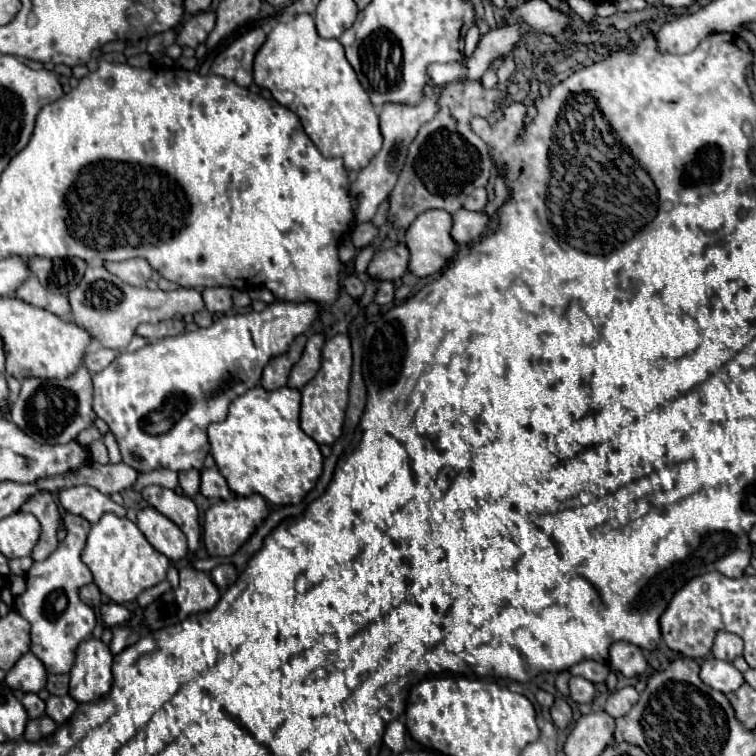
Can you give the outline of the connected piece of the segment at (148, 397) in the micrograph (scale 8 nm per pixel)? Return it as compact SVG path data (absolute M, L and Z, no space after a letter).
M275 301L261 313L223 315L207 329L165 337L135 353L117 355L107 369L93 375L93 409L115 433L123 463L141 473L159 467L201 469L209 453L207 425L223 421L229 403L255 387L271 357L283 355L319 313L315 301Z

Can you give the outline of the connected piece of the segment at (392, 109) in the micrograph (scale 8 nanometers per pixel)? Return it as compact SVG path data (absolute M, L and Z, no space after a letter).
M425 85L423 101L419 101L419 105L383 105L381 107L379 121L381 121L381 133L383 133L383 147L377 153L377 157L373 157L369 165L359 171L351 187L351 193L357 195L359 199L359 205L355 211L355 219L359 223L373 219L373 215L377 213L377 207L389 197L391 189L395 187L395 181L399 179L399 173L403 169L403 161L407 159L407 147L415 139L415 133L419 133L419 129L427 121L431 121L431 117L435 117L435 109L439 109L439 89L441 87L437 85Z

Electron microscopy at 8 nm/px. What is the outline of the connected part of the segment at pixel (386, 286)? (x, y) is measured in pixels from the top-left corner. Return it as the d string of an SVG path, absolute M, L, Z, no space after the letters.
M381 281L377 295L375 295L375 303L379 305L389 305L395 299L395 285L391 281Z

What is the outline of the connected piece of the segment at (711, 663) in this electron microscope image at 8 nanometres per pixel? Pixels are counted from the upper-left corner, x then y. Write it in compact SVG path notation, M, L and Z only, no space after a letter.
M707 657L703 663L701 663L701 679L721 691L721 693L733 693L735 689L739 689L745 681L743 681L743 675L727 661L719 661L715 657Z

